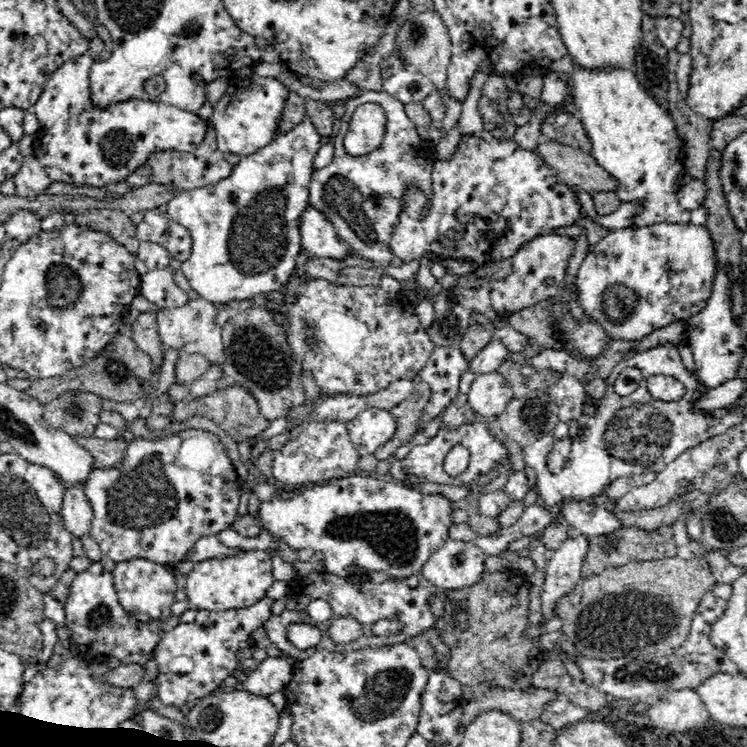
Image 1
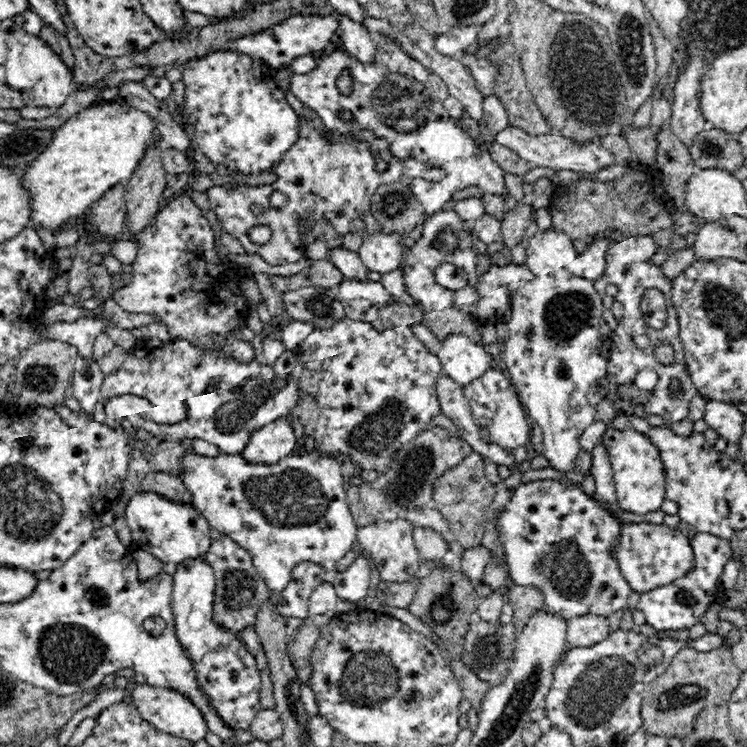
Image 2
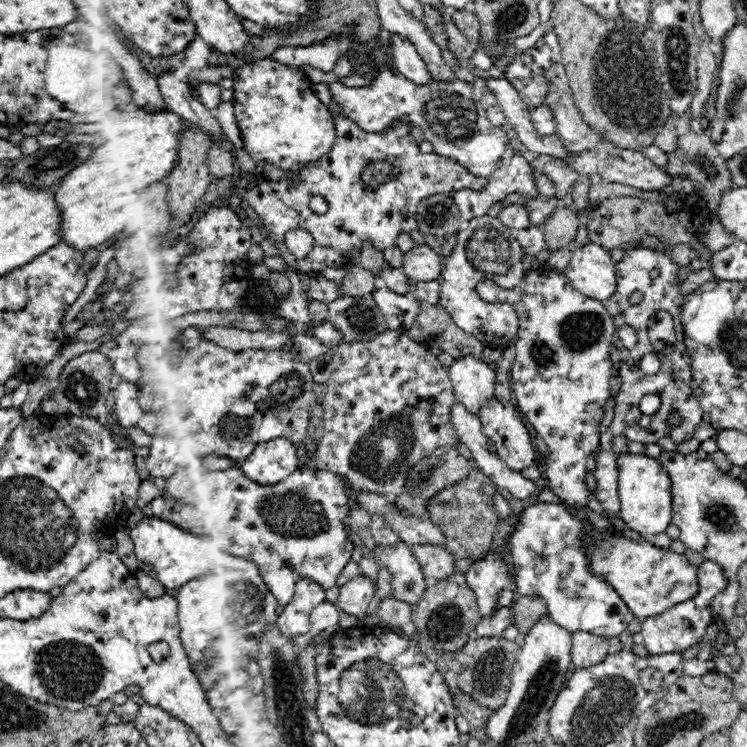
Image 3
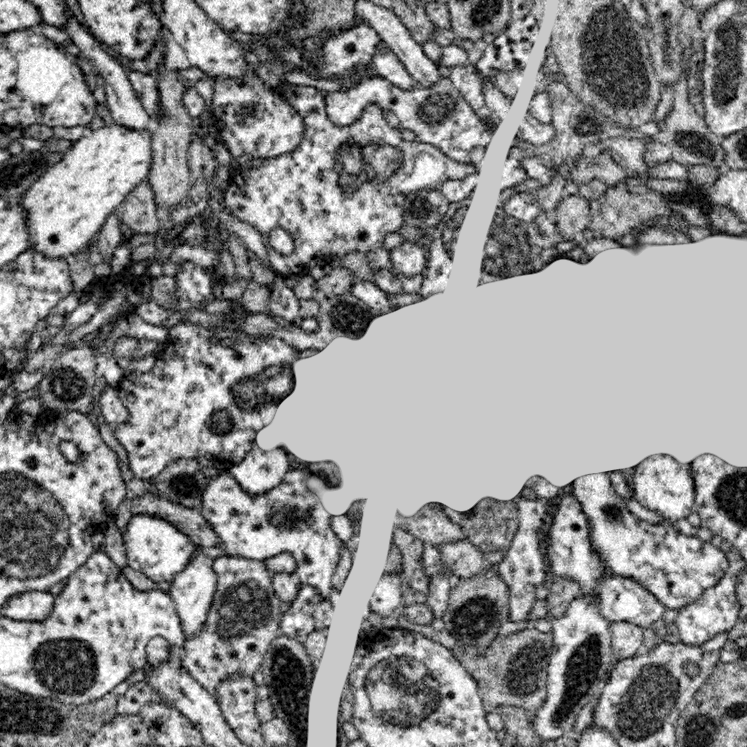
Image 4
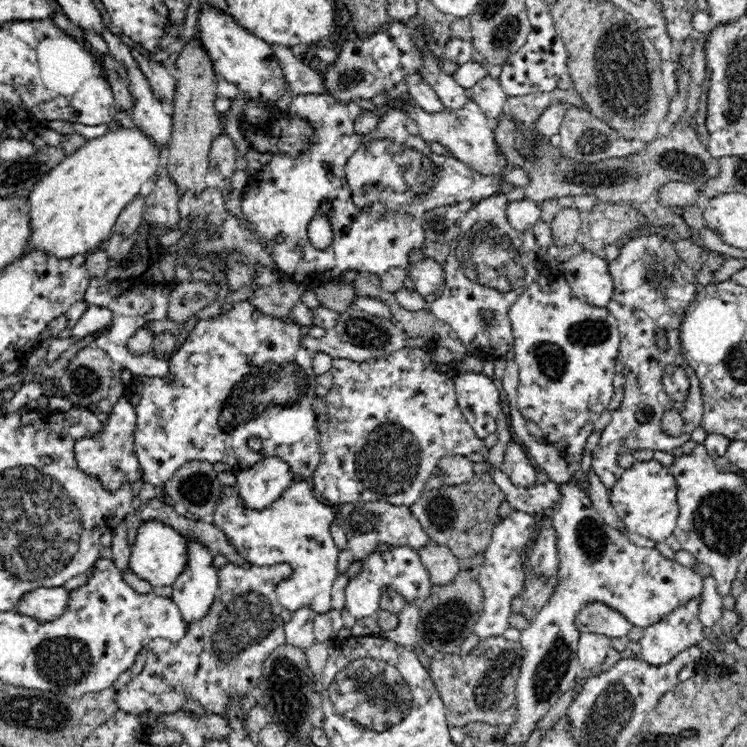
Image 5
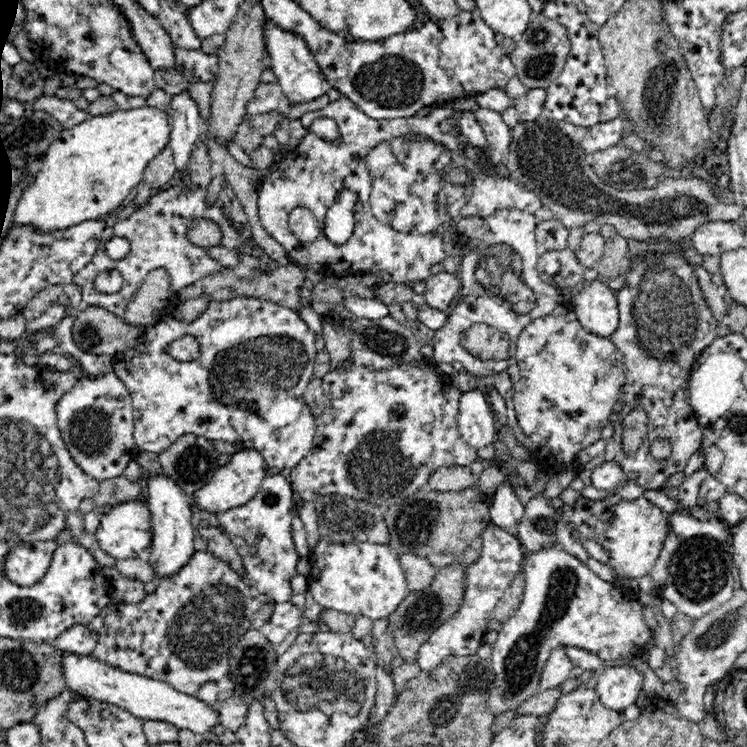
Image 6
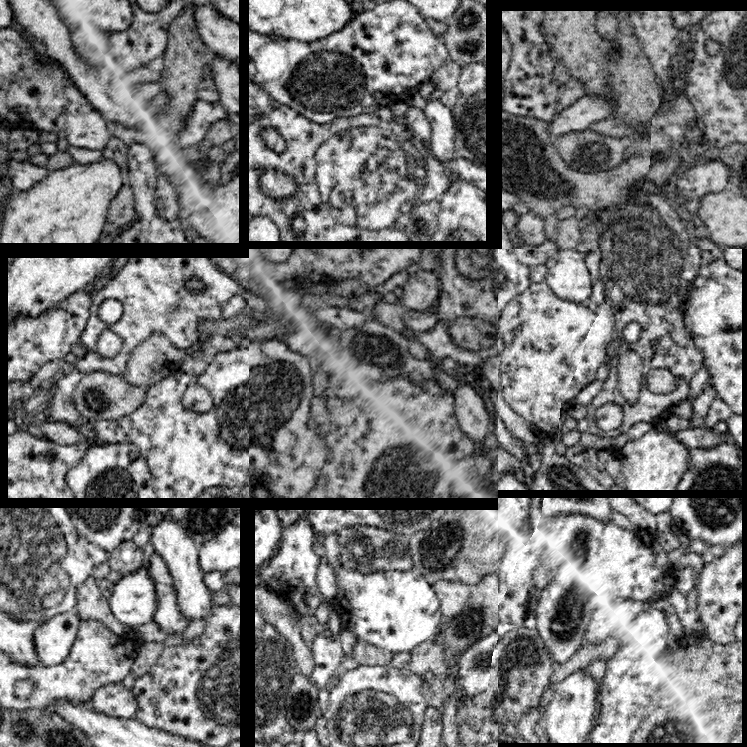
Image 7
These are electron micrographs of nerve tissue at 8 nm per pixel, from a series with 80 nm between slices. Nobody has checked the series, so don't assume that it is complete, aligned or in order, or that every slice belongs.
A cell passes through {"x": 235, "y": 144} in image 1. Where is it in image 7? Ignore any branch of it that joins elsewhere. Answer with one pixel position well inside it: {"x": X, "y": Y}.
{"x": 133, "y": 600}

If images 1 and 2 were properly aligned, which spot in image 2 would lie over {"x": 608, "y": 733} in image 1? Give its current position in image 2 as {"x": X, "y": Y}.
{"x": 696, "y": 81}

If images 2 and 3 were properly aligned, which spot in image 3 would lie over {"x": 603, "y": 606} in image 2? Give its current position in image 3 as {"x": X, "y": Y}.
{"x": 605, "y": 627}

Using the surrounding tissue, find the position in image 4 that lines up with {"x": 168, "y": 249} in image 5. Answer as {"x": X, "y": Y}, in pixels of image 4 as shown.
{"x": 151, "y": 249}

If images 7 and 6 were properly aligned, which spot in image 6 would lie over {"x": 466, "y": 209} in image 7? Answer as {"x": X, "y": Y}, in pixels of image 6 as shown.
{"x": 508, "y": 229}

